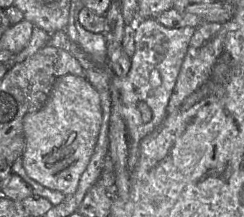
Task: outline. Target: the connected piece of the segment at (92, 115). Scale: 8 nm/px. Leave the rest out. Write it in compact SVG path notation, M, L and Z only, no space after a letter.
M58 77L44 106L23 118L22 165L28 176L65 196L73 194L94 151L102 122L100 95L86 77Z

